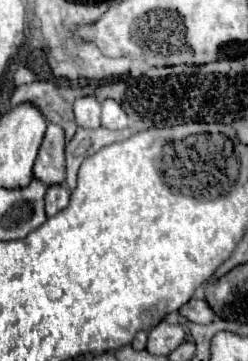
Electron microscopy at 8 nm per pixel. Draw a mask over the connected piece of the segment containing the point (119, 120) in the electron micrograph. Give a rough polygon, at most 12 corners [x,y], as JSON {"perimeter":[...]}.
{"perimeter":[[116,100],[102,102],[102,126],[128,126],[128,116]]}

